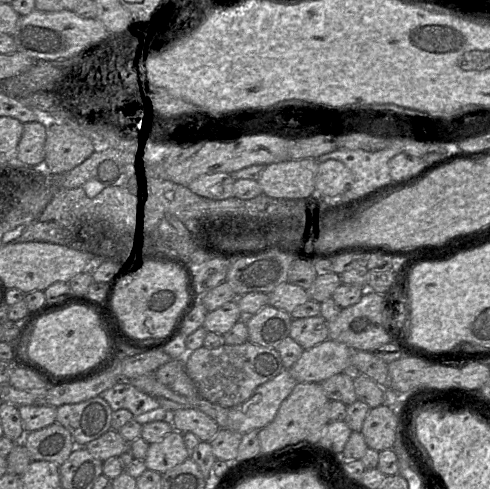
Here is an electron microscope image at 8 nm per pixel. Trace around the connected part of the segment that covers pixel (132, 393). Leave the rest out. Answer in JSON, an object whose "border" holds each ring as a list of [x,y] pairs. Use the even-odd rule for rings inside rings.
{"border":[[[118,382],[100,395],[113,411],[129,410],[133,416],[139,416],[160,407],[159,402],[148,394],[138,390],[129,382]]]}

